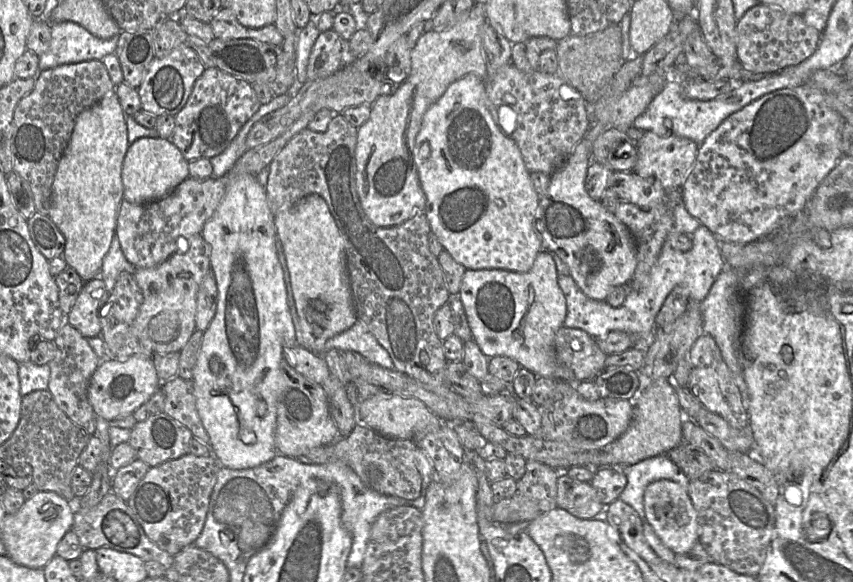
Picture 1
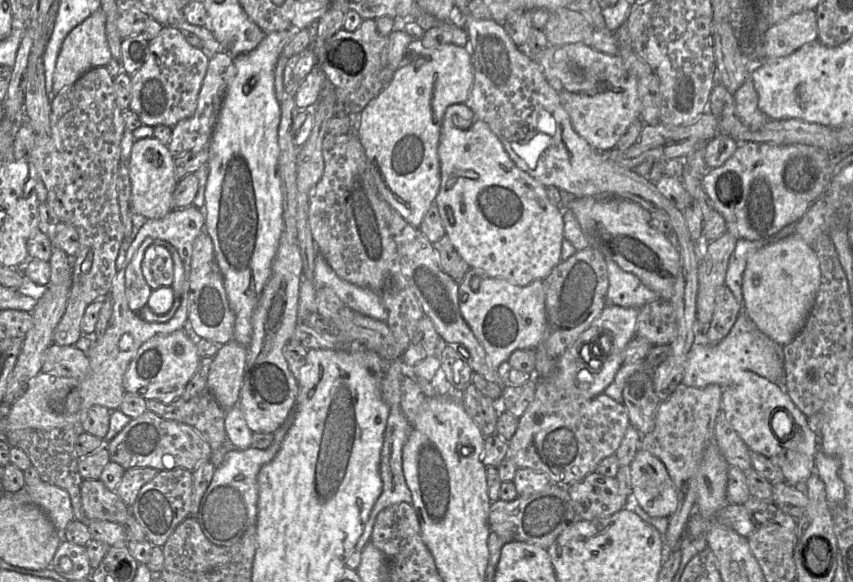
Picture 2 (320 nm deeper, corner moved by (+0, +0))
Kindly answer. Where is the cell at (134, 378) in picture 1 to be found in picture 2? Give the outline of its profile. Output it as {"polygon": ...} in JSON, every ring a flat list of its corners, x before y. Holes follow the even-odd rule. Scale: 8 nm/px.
{"polygon":[[180,329,168,335,155,335,140,346,131,360,124,375,124,389,127,393,145,400,156,399,170,404,182,397,200,361,196,339,190,334,189,329]]}

